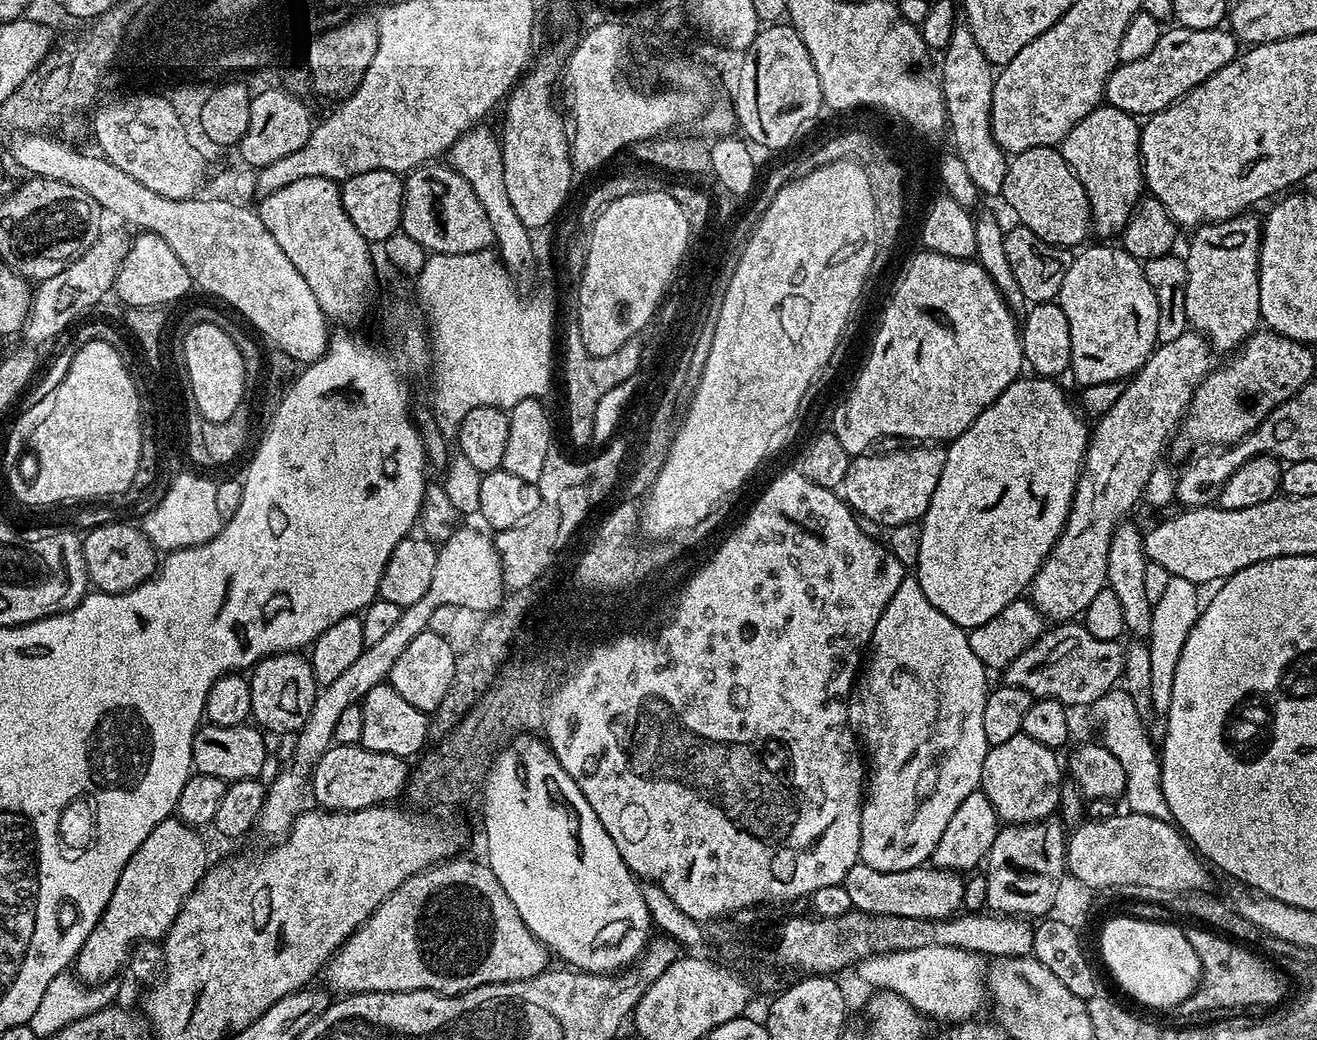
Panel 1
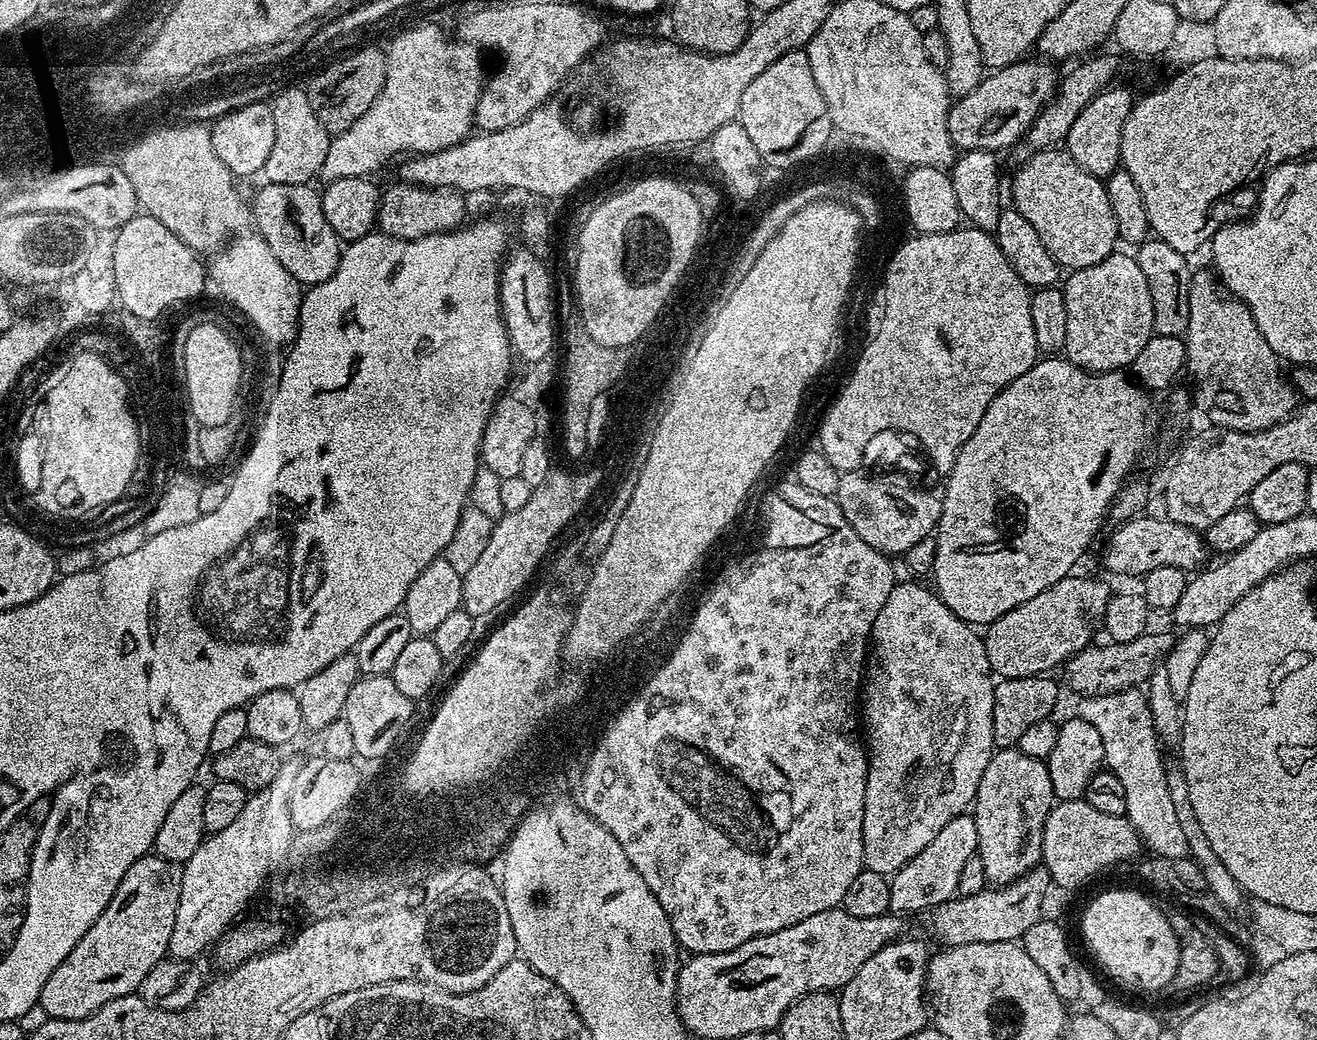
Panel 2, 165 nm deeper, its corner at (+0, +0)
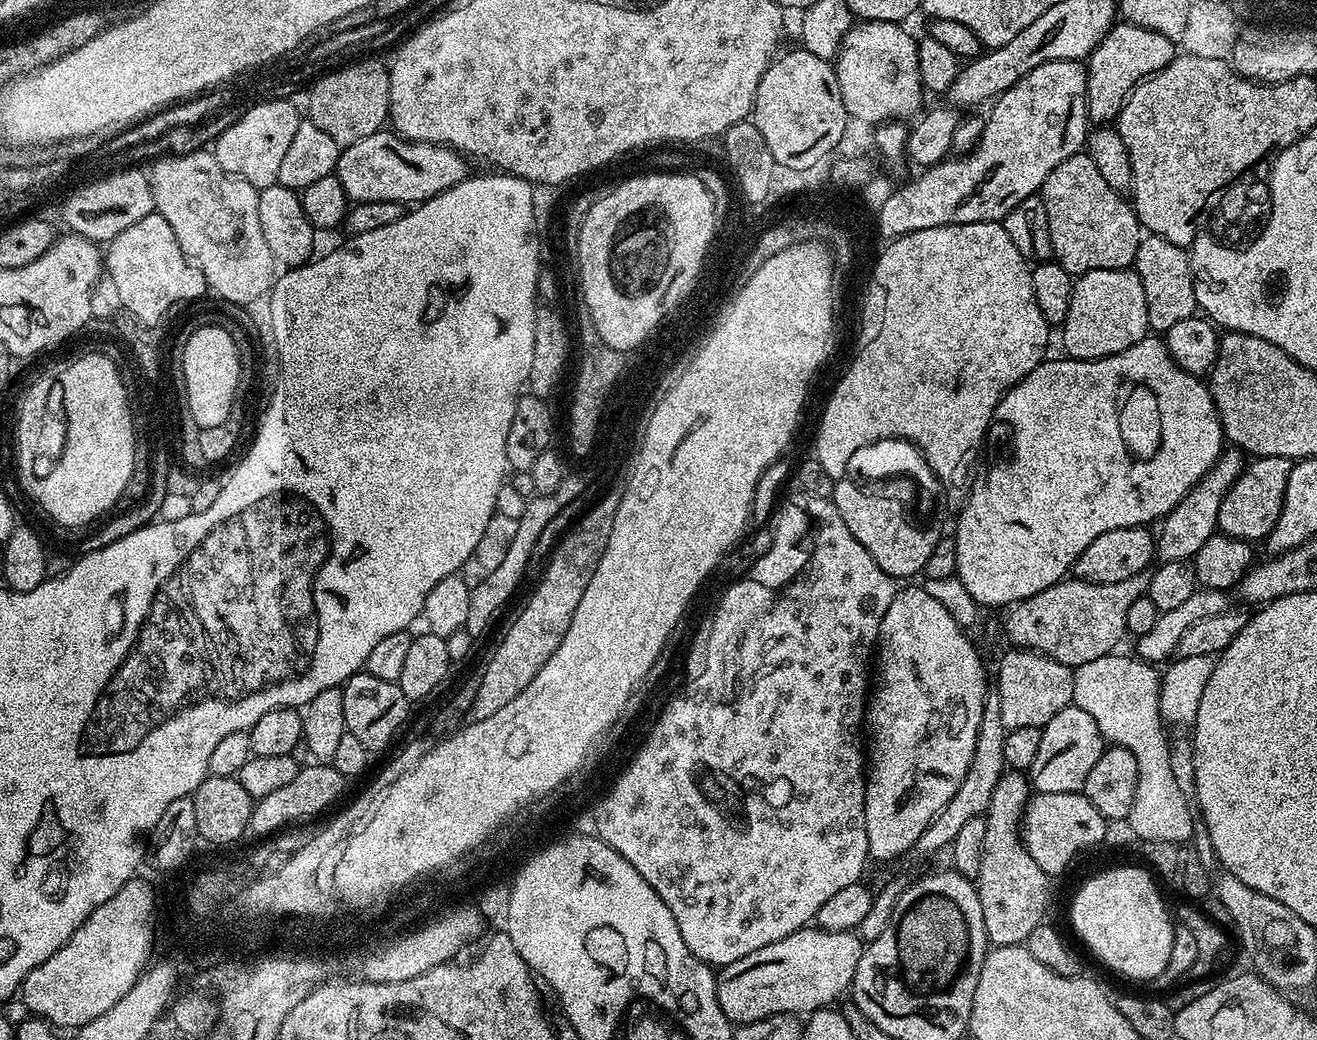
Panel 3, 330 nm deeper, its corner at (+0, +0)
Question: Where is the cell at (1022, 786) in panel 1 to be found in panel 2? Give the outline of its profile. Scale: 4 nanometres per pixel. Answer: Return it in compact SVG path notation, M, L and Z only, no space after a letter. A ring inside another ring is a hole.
M1019 747L993 751L970 808L978 830L976 851L982 858L982 870L986 870L989 885L1008 884L1041 863L1042 834L1055 803L1045 761L1022 754Z

